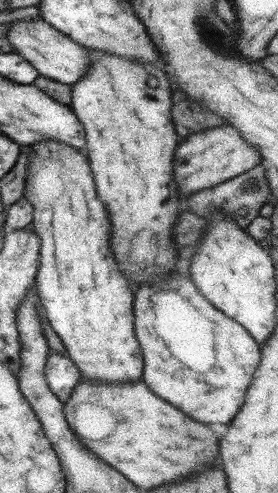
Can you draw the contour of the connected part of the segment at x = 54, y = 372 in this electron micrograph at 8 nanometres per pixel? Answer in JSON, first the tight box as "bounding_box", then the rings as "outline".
{"bounding_box":[45,350,81,404],"outline":[[[50,350],[49,356],[45,363],[45,382],[49,390],[63,404],[68,401],[72,395],[74,386],[79,383],[81,376],[75,365],[65,354],[60,356],[53,350]]]}

